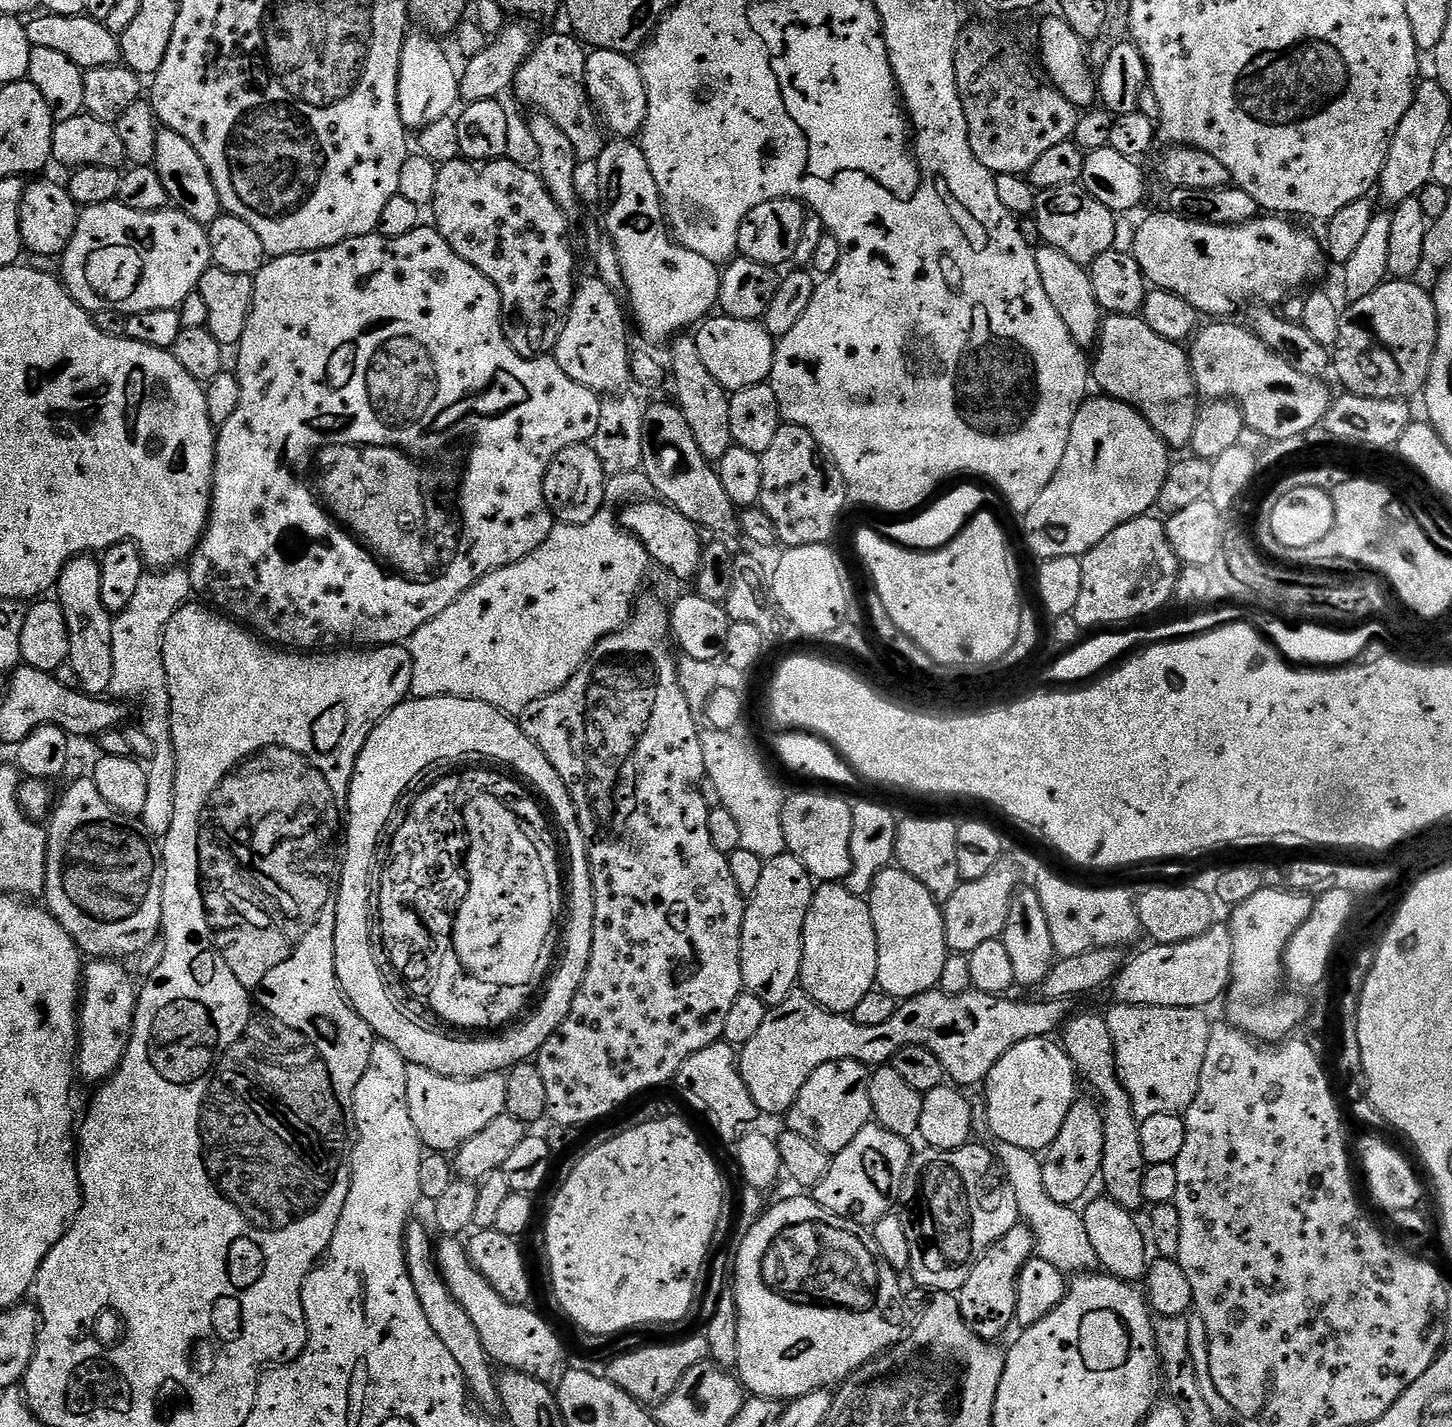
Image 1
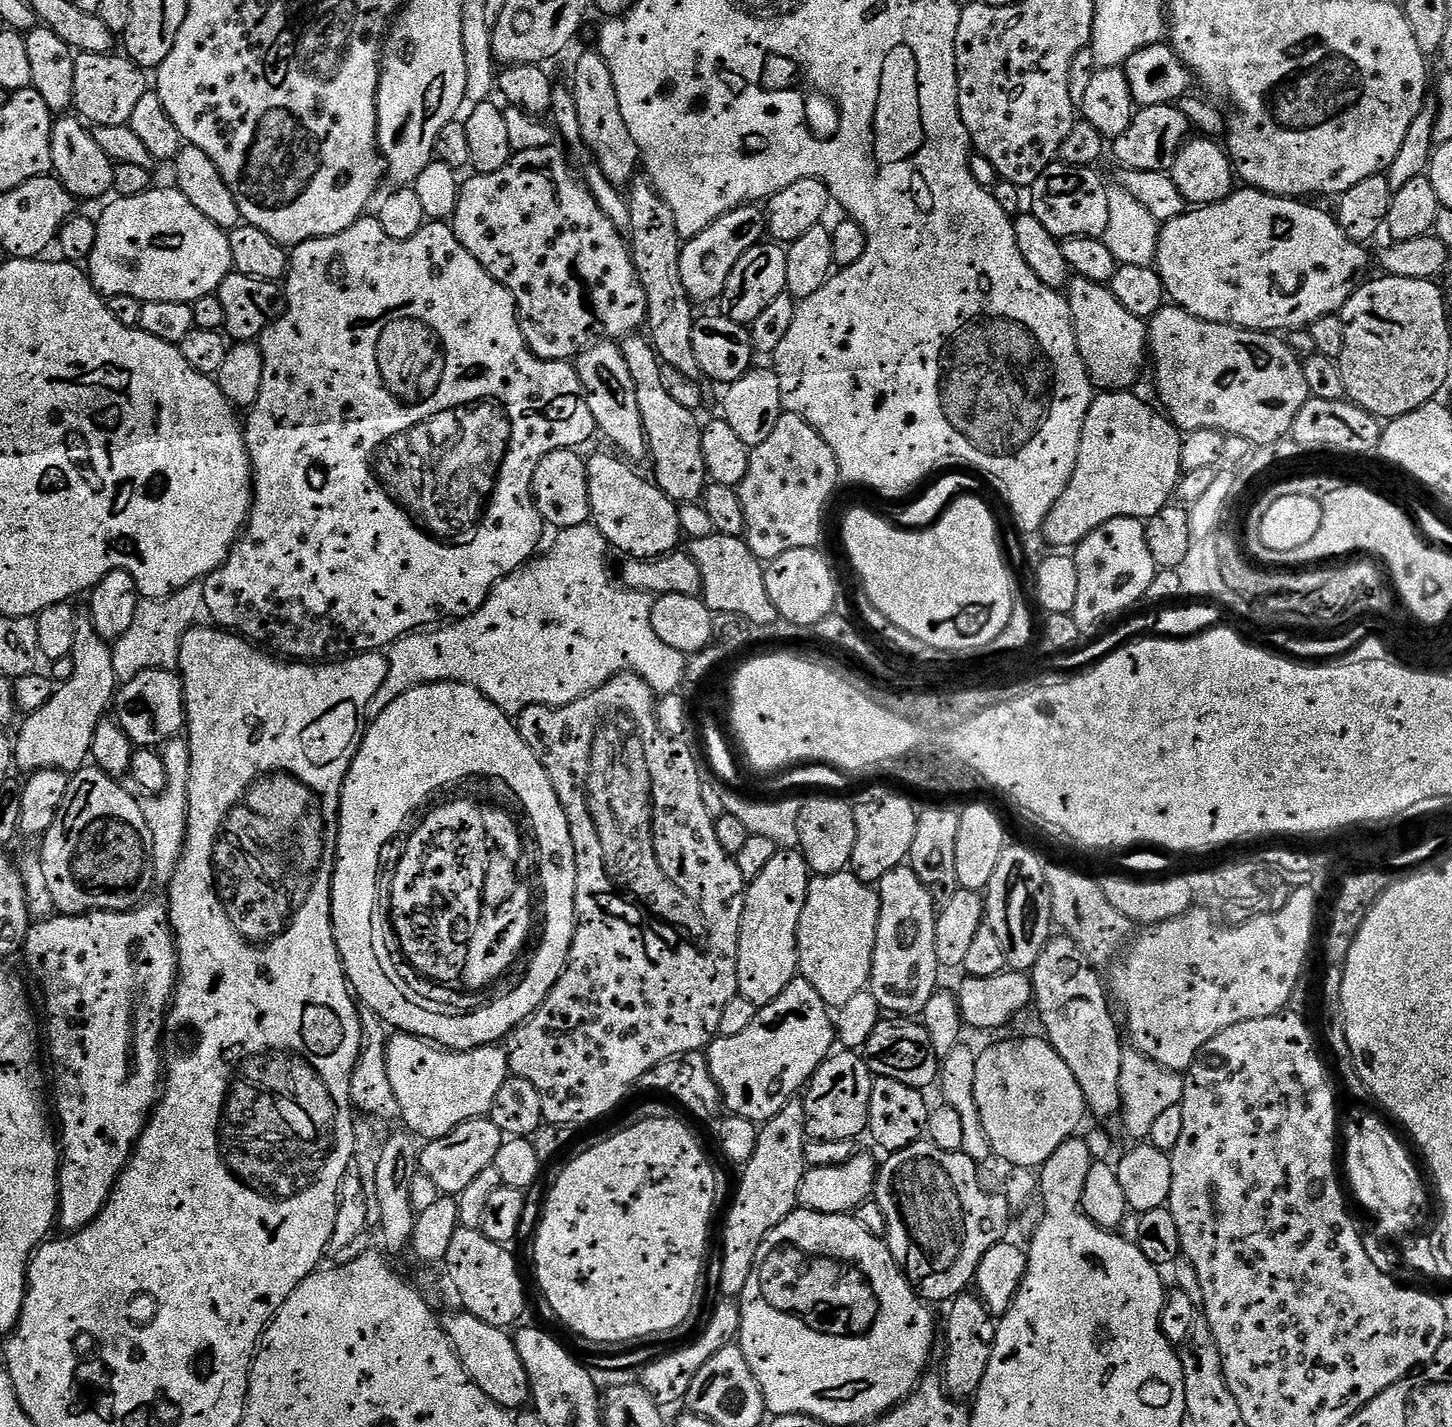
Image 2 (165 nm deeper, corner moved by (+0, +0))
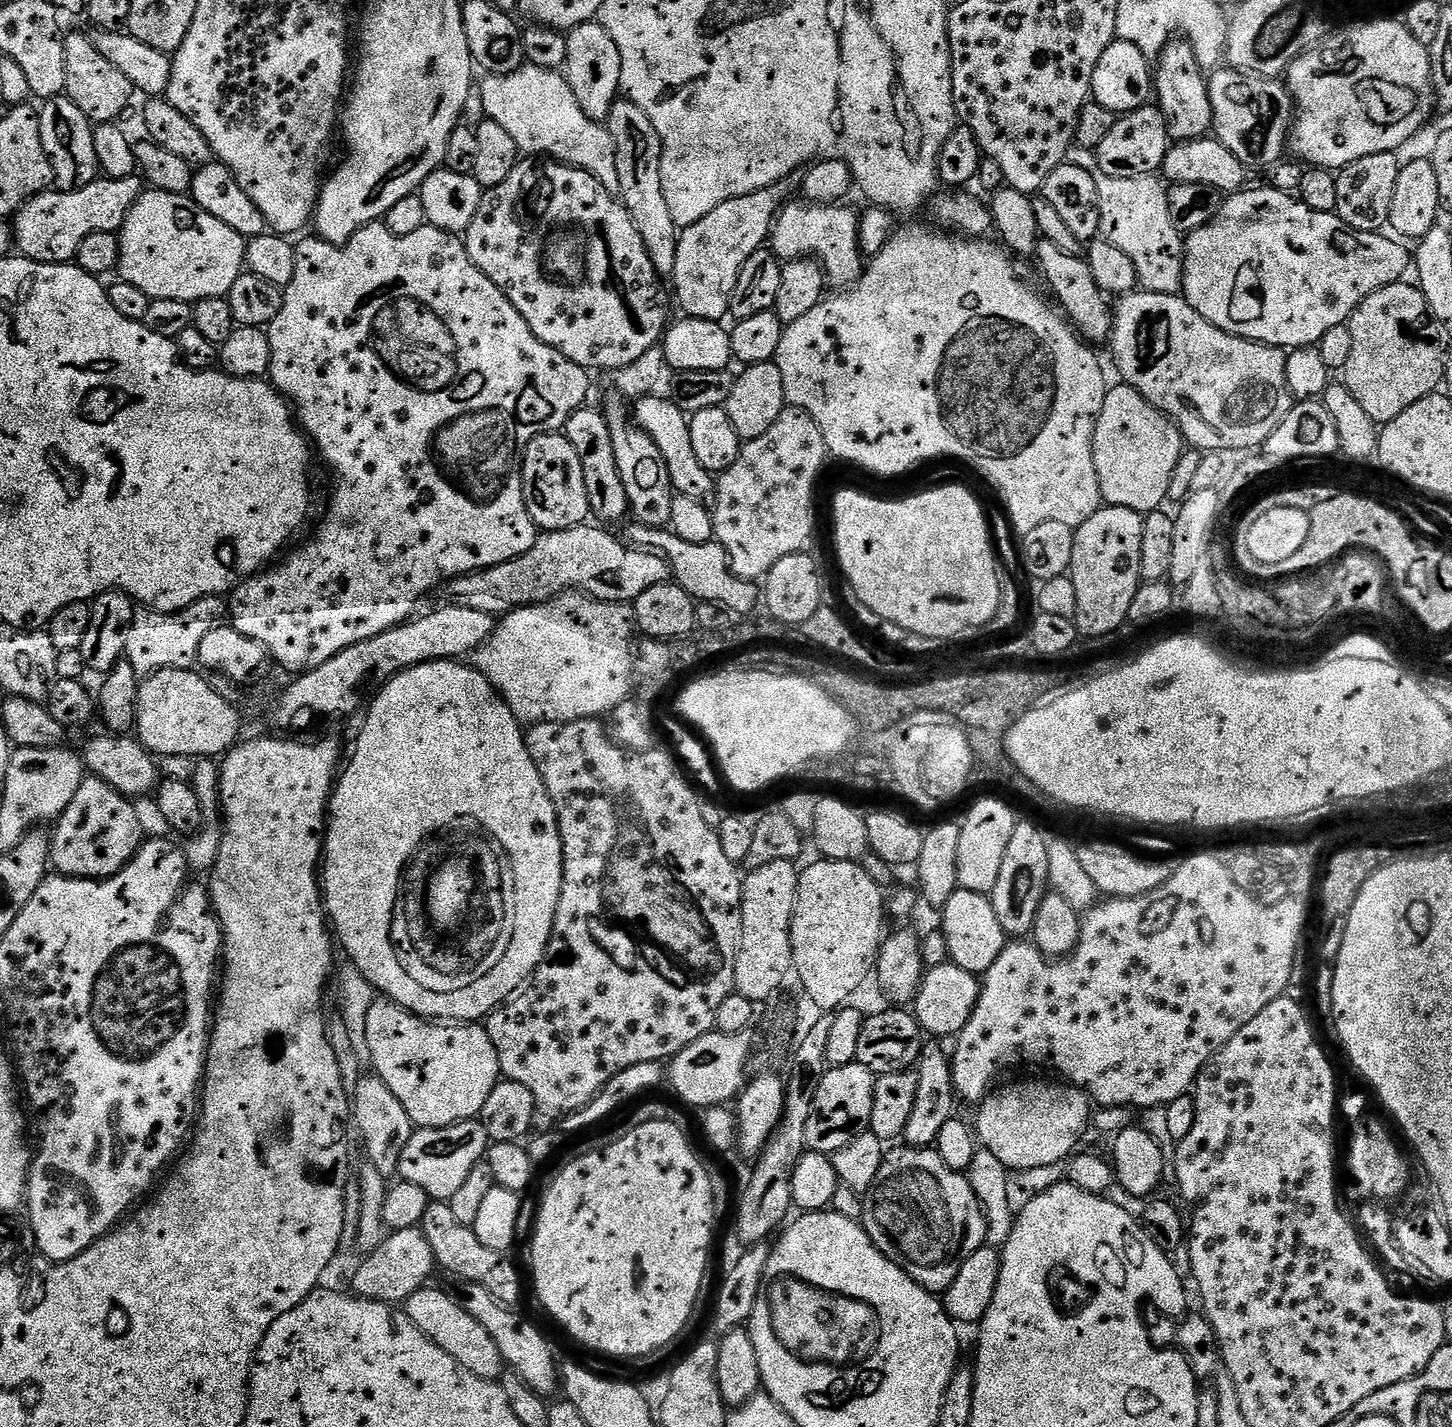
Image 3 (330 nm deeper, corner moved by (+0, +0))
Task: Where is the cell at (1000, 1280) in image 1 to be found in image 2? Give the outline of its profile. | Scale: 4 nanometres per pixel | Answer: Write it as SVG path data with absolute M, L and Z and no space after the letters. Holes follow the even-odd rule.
M961 1294L951 1301L948 1312L948 1357L944 1360L942 1383L953 1400L968 1402L975 1397L976 1387L990 1366L990 1354L994 1350L997 1321L986 1310L979 1295Z

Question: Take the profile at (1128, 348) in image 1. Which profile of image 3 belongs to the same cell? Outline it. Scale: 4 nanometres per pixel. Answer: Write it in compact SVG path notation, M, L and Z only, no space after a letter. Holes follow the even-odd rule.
M1041 239L1040 243L1036 245L1035 259L1040 260L1040 272L1044 275L1049 290L1056 295L1057 302L1061 304L1059 307L1062 309L1063 315L1070 321L1071 327L1085 341L1107 341L1112 335L1114 308L1109 297L1098 286L1098 282L1094 282L1094 274L1090 274L1087 259L1084 256L1066 254L1062 250L1058 250L1058 246L1054 246L1054 242L1046 239Z

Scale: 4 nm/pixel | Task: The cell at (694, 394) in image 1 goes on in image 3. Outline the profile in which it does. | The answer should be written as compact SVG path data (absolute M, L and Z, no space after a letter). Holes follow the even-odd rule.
M618 98L608 115L606 127L614 142L619 177L619 201L630 214L638 234L652 255L656 275L670 278L674 274L674 258L678 258L680 232L670 215L666 193L662 191L662 138L654 130L654 122L646 118L646 110L633 100Z

